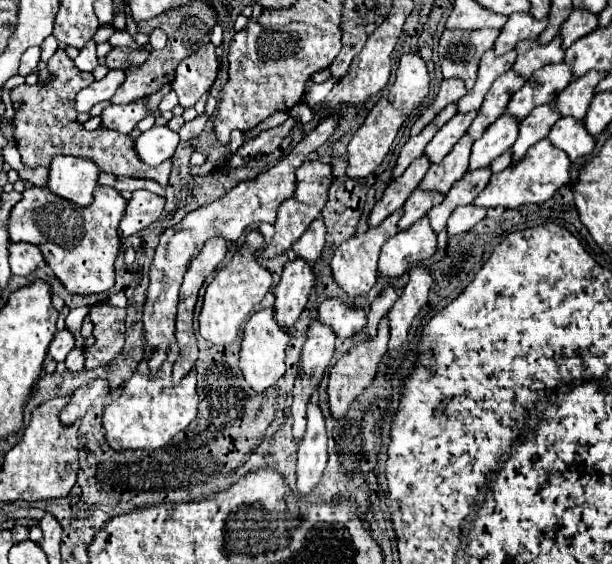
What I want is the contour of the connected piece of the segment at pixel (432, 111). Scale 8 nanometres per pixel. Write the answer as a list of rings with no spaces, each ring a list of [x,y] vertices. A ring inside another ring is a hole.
[[[447,79],[447,81],[443,81],[443,83],[441,83],[441,89],[439,89],[439,93],[437,93],[437,97],[435,97],[435,101],[427,107],[427,111],[425,111],[425,113],[417,119],[417,123],[411,127],[411,135],[419,135],[419,133],[425,129],[425,125],[429,125],[429,123],[435,119],[435,115],[437,115],[445,105],[459,101],[465,93],[467,93],[467,89],[465,89],[465,83],[463,83],[461,79]]]

